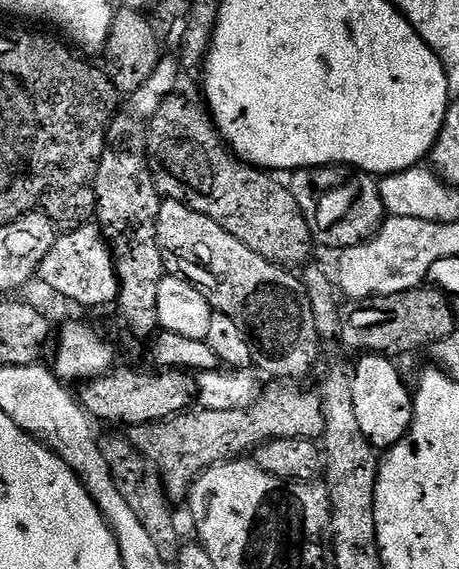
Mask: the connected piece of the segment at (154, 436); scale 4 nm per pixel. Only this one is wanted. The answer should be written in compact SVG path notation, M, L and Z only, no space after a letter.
M273 380L270 386L260 391L257 401L243 410L227 410L215 412L204 408L190 408L184 414L176 414L174 418L166 418L164 422L148 422L142 426L132 427L131 441L149 463L157 467L161 482L168 493L170 503L184 503L189 496L189 490L195 484L197 477L213 466L222 462L240 459L248 452L256 451L258 446L273 438L312 438L320 439L325 432L325 409L321 406L320 393L304 394L298 383L293 380Z

